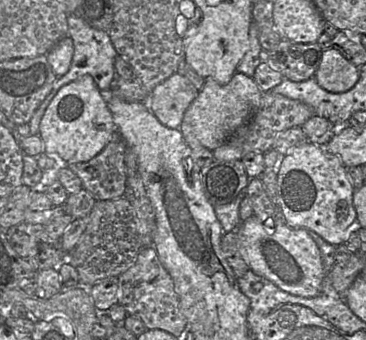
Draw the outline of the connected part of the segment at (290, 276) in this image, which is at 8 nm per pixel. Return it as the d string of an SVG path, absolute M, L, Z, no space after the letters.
M279 204L276 207L276 217L267 218L264 222L252 215L241 221L236 229L239 252L246 264L254 273L268 279L287 293L305 298L317 296L321 291L325 268L320 250L307 232L310 229L288 226Z

